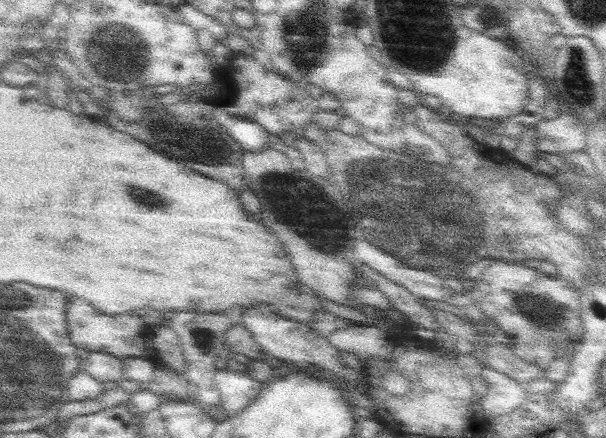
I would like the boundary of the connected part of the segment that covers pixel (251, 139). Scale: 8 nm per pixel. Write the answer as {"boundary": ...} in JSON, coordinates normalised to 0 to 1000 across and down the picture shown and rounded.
{"boundary":[[[365,233],[345,242],[358,276],[399,333],[403,347],[431,347],[444,336],[444,301],[426,279],[381,265]]]}

